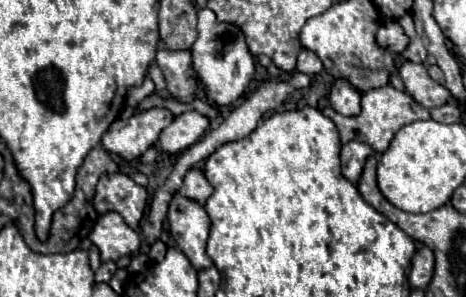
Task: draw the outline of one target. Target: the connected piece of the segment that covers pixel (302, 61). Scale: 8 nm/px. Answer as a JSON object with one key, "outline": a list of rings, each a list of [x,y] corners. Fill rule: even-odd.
{"outline":[[[306,48],[300,50],[300,54],[298,54],[298,66],[296,66],[298,72],[318,74],[322,68],[324,68],[324,66],[322,66],[320,58],[318,58],[314,52],[310,52],[310,50],[306,50]]]}

